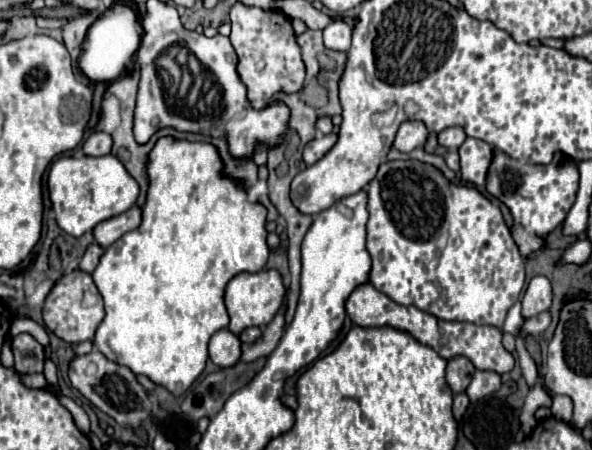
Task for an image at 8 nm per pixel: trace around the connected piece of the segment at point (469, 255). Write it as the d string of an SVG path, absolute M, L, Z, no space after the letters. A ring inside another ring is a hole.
M384 161L376 173L376 177L368 183L368 253L372 257L372 273L370 273L370 283L388 295L392 301L400 305L414 305L438 319L444 321L468 321L474 325L494 325L502 327L508 309L518 301L526 275L524 275L524 257L518 251L518 245L512 239L510 229L504 223L504 217L496 205L492 205L478 189L466 187L466 185L454 185L450 183L434 165L420 163L420 161Z

